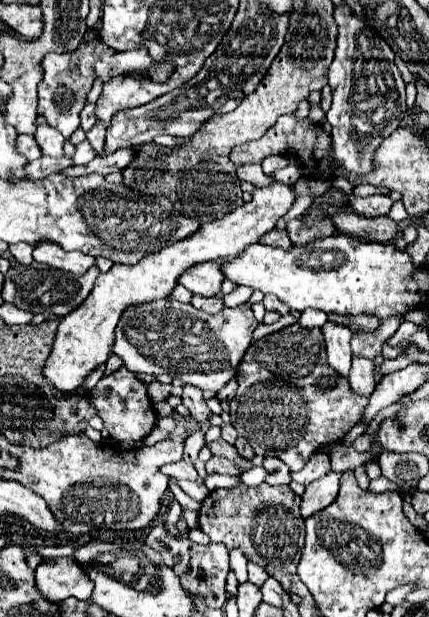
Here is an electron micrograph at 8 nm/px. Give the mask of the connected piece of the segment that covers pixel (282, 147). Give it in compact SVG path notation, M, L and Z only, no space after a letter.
M288 113L278 117L278 121L264 133L264 137L250 141L250 143L242 143L236 145L232 149L230 159L234 161L236 167L244 167L244 165L254 165L254 163L262 163L264 157L268 155L288 155L298 159L298 163L302 165L302 169L310 175L310 177L318 177L318 179L334 179L336 173L344 173L344 169L340 165L336 165L334 161L334 149L332 149L332 137L316 123L312 123L308 117L306 119L298 119L296 113Z

